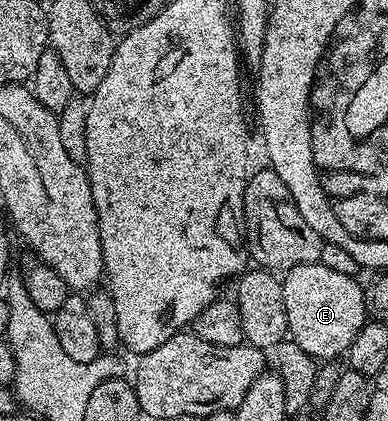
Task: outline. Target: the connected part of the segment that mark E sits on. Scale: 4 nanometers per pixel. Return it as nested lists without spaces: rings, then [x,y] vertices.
[[[322,264],[295,266],[284,273],[281,289],[287,306],[289,336],[302,350],[307,350],[318,362],[333,362],[349,351],[355,334],[367,322],[364,306],[364,287],[347,274],[327,270]]]

